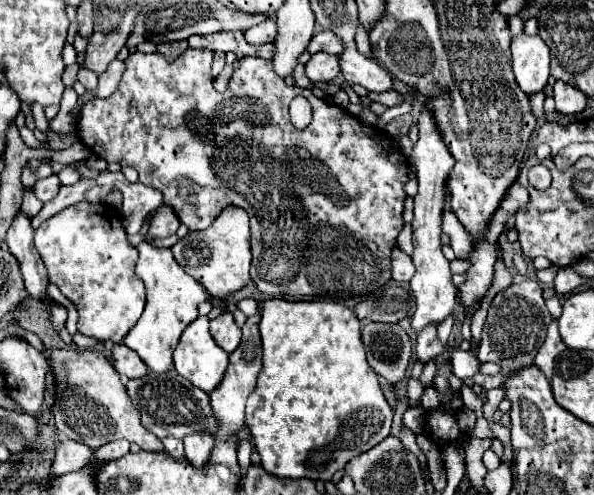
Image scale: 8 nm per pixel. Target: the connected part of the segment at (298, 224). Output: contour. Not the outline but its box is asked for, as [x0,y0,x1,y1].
[77,47,409,303]

